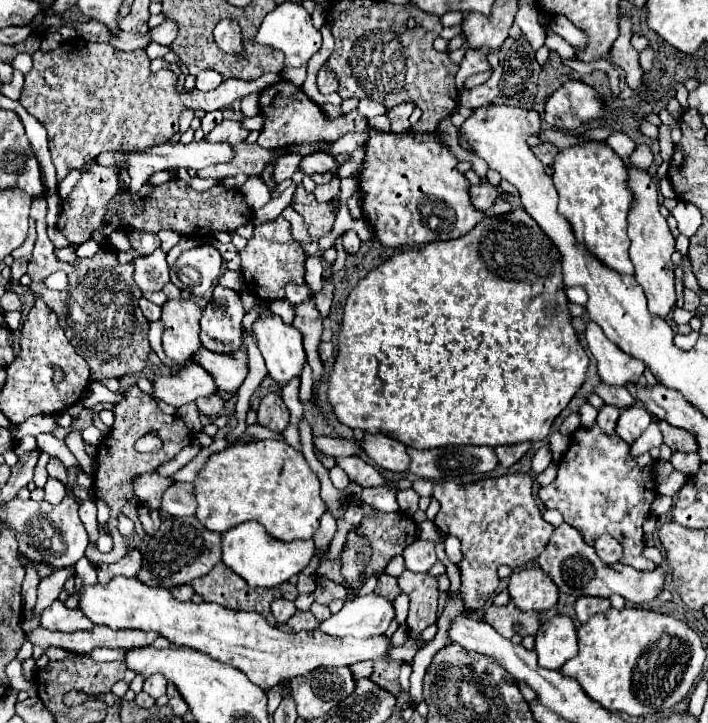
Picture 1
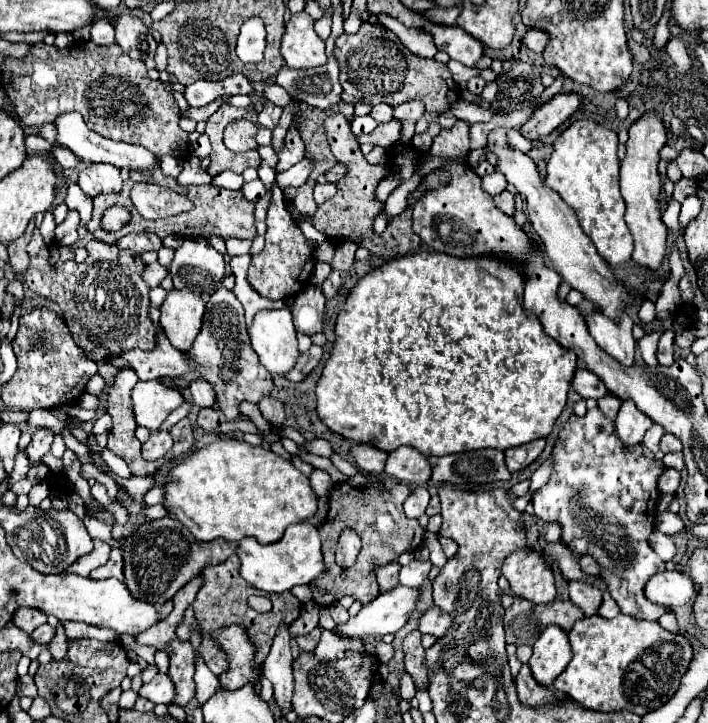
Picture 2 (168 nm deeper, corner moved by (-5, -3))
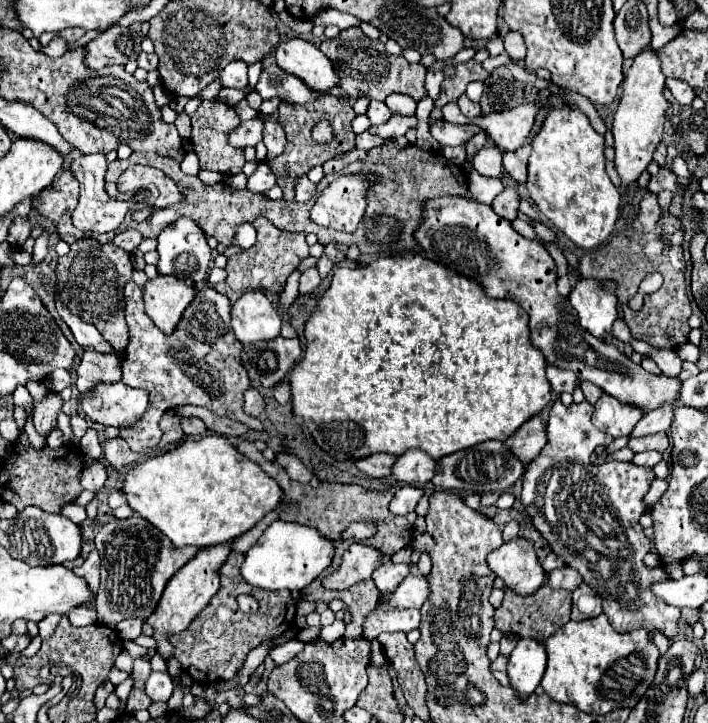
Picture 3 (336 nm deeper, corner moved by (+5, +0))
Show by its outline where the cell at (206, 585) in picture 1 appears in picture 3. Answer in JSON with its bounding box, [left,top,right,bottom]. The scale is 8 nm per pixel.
[171,553,297,685]

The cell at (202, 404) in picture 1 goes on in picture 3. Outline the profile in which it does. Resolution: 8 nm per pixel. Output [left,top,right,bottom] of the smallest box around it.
[181,417,207,435]

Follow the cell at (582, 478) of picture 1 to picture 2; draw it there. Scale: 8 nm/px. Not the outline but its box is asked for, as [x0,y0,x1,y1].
[533,408,669,620]

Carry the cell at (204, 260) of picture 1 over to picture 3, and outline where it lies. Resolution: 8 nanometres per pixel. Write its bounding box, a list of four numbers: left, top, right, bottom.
[157,219,211,285]

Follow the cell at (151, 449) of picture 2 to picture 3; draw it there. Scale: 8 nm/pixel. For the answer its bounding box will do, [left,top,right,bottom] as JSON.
[121,281,265,453]

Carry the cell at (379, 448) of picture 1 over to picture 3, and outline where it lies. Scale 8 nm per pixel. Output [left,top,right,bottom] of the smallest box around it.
[391,449,435,485]

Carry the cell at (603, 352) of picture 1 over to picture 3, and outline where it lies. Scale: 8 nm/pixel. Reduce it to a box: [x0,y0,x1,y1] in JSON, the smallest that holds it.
[569,279,617,339]

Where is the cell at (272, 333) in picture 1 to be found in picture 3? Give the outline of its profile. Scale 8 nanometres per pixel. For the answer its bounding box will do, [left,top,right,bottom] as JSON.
[231,291,281,343]

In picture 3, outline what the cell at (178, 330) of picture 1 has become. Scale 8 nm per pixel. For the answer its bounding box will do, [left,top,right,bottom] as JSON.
[143,275,195,335]

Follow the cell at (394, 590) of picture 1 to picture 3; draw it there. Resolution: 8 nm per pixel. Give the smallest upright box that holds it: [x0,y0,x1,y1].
[323,543,389,589]

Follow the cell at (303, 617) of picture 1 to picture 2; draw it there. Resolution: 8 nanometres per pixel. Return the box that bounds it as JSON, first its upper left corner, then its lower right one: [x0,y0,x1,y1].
[297,628,321,652]

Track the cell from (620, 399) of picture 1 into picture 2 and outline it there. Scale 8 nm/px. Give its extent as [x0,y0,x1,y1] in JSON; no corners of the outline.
[571,364,609,398]

